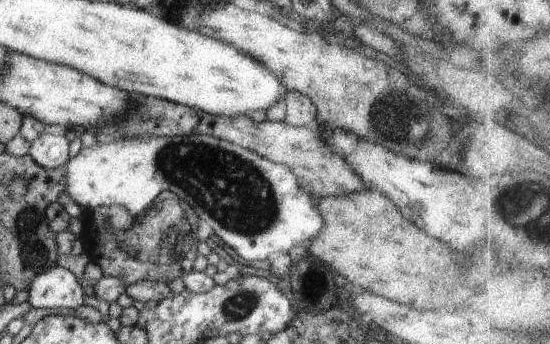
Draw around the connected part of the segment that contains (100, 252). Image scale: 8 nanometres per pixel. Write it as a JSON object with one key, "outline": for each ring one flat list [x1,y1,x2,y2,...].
{"outline":[[161,193,143,214,131,214,125,206,97,206,85,214,95,216,95,232,93,239,82,237,84,252,89,255,91,262,97,264,103,276,119,278,125,288,138,280,151,282,171,282,183,278,193,268,197,258,198,220,193,209,177,196,177,193]]}

